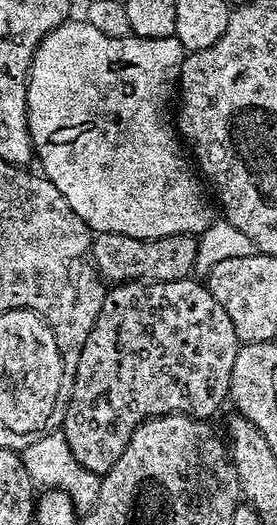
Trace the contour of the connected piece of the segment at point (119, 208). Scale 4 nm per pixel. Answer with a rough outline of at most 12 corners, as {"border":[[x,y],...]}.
{"border":[[86,19],[27,74],[42,176],[95,233],[198,235],[185,56]]}

